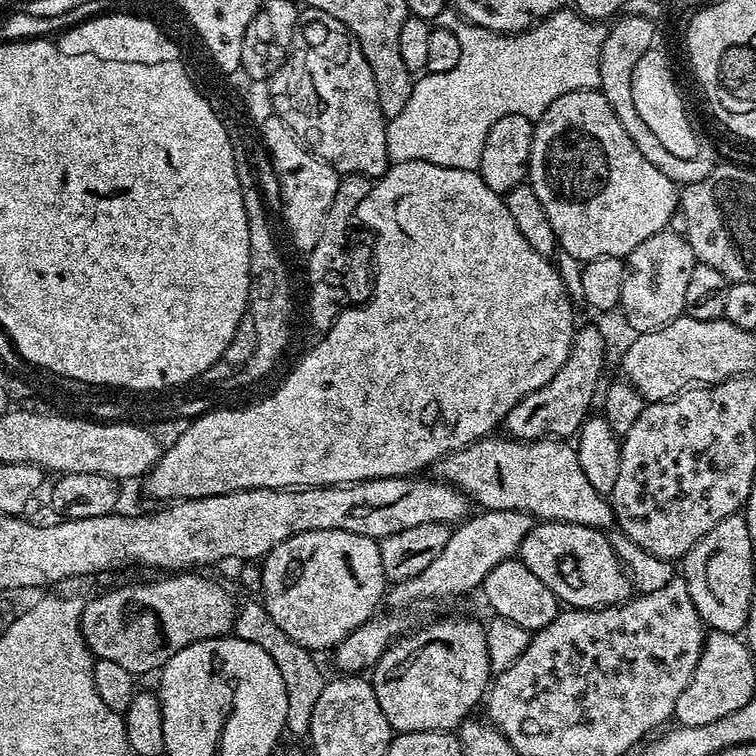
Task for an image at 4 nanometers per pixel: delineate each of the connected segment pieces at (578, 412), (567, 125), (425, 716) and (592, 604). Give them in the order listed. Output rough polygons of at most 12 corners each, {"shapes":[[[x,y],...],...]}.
{"shapes":[[[577,327],[562,370],[510,414],[514,440],[572,438],[601,391],[604,336]],[[598,90],[535,121],[526,180],[559,251],[627,258],[678,185]],[[464,616],[397,639],[370,670],[397,733],[451,732],[494,676]],[[535,523],[518,559],[570,608],[634,592],[599,528]]]}

